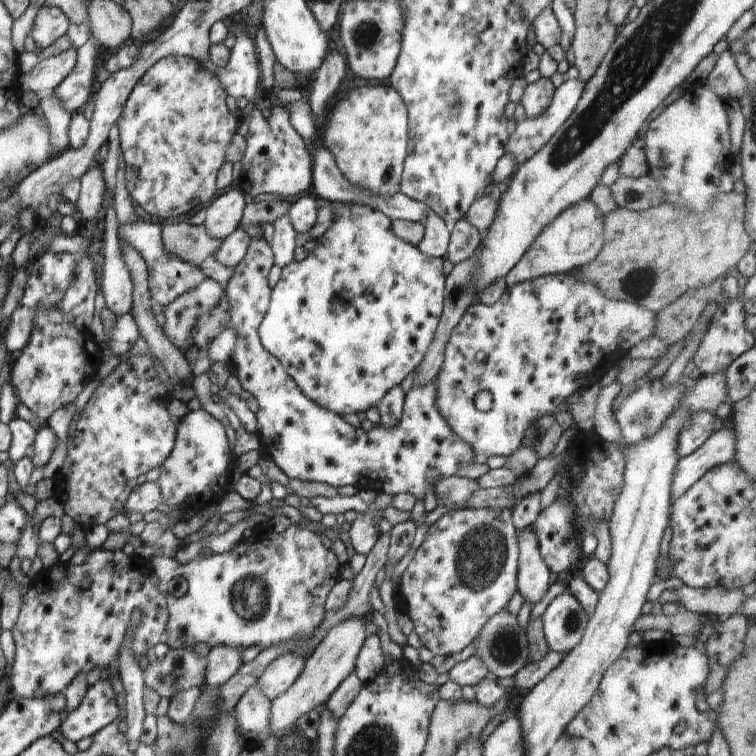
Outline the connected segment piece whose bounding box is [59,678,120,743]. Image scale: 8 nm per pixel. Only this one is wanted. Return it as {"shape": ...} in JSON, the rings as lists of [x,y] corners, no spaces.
{"shape":[[[101,678],[88,688],[80,706],[67,714],[66,720],[59,729],[68,740],[76,743],[86,736],[93,737],[101,728],[112,723],[119,712],[120,709],[116,704],[116,696],[112,685],[108,682],[108,679]]]}

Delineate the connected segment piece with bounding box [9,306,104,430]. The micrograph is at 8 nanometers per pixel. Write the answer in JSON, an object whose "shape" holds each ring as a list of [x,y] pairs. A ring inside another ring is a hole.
{"shape":[[[58,306],[52,309],[40,307],[30,342],[11,362],[9,370],[9,382],[13,384],[19,402],[34,415],[35,419],[30,424],[38,430],[56,408],[72,402],[96,376],[103,357],[102,349],[91,333],[79,331]]]}

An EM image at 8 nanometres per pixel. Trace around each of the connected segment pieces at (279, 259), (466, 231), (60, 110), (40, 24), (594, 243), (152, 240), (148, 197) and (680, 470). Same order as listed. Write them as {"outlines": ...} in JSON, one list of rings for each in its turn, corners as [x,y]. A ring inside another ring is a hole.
{"outlines":[[[[287,214],[275,220],[273,225],[274,235],[269,243],[274,257],[273,264],[283,269],[294,261],[297,232]]],[[[465,218],[460,219],[451,230],[451,237],[445,259],[452,264],[458,264],[468,260],[477,252],[481,241],[481,234],[476,227]]],[[[43,93],[39,102],[40,108],[50,126],[52,144],[58,156],[69,147],[68,125],[71,119],[71,112],[63,107],[63,101],[53,94]]],[[[42,5],[35,16],[35,21],[29,34],[34,44],[41,51],[50,46],[56,39],[66,35],[71,22],[58,7]]],[[[590,199],[577,202],[561,212],[532,242],[526,254],[505,276],[508,287],[541,276],[566,275],[577,272],[593,261],[604,242],[603,214]]],[[[140,221],[134,224],[119,225],[119,238],[122,243],[130,243],[145,260],[147,271],[147,283],[151,298],[154,298],[160,306],[168,306],[176,297],[188,292],[206,279],[198,266],[182,261],[162,248],[161,228],[158,222],[146,223]]],[[[183,56],[157,60],[138,80],[124,103],[118,126],[121,154],[125,162],[126,188],[131,198],[154,220],[174,220],[194,208],[209,206],[216,194],[216,174],[225,163],[225,154],[240,120],[226,107],[227,92],[221,82],[200,62]]],[[[725,422],[700,448],[677,462],[671,482],[672,502],[678,500],[708,470],[730,462],[734,457],[735,431]]]]}

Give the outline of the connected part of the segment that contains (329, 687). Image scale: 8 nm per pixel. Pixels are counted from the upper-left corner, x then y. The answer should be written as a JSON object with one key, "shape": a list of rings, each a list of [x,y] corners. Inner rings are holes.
{"shape":[[[350,617],[335,624],[317,645],[312,655],[305,659],[300,676],[294,684],[271,700],[271,734],[290,728],[305,714],[324,707],[340,683],[354,670],[357,656],[366,638],[366,624],[362,617]]]}

